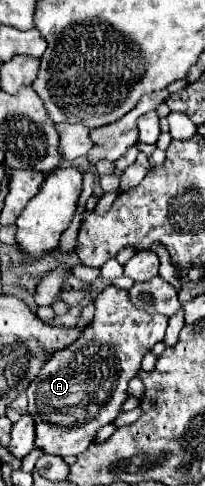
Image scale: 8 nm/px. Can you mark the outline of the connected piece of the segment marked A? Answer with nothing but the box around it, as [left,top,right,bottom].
[28,286,168,456]

